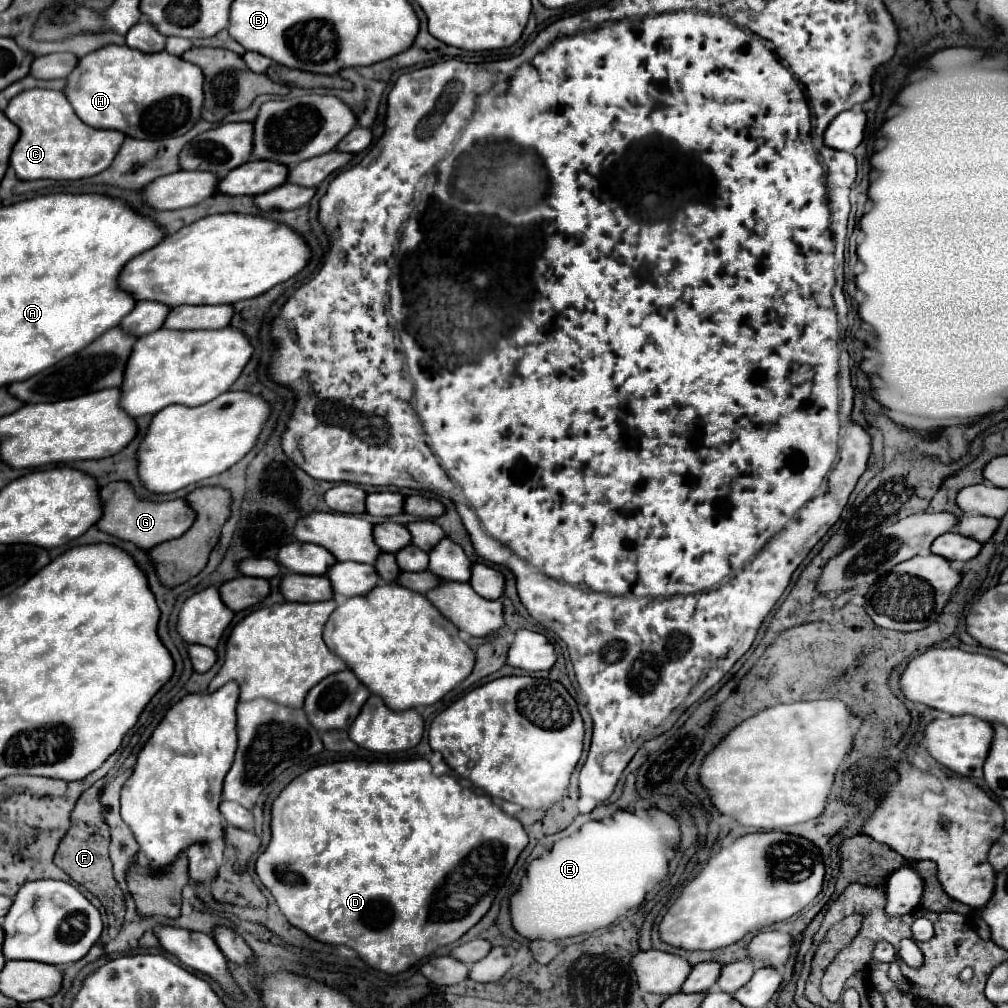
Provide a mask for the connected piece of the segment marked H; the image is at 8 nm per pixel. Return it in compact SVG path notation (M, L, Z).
M104 46L78 60L64 94L78 118L92 128L118 130L138 140L182 136L200 120L202 70L166 50L146 54L128 46Z

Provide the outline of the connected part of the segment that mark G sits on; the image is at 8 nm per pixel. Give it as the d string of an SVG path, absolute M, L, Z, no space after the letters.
M110 482L108 486L104 486L100 490L100 498L104 504L104 514L98 520L98 528L120 540L130 540L130 542L138 544L140 548L152 548L170 538L178 538L196 520L196 512L186 502L186 498L164 500L164 502L142 500L136 496L134 488L128 482Z

